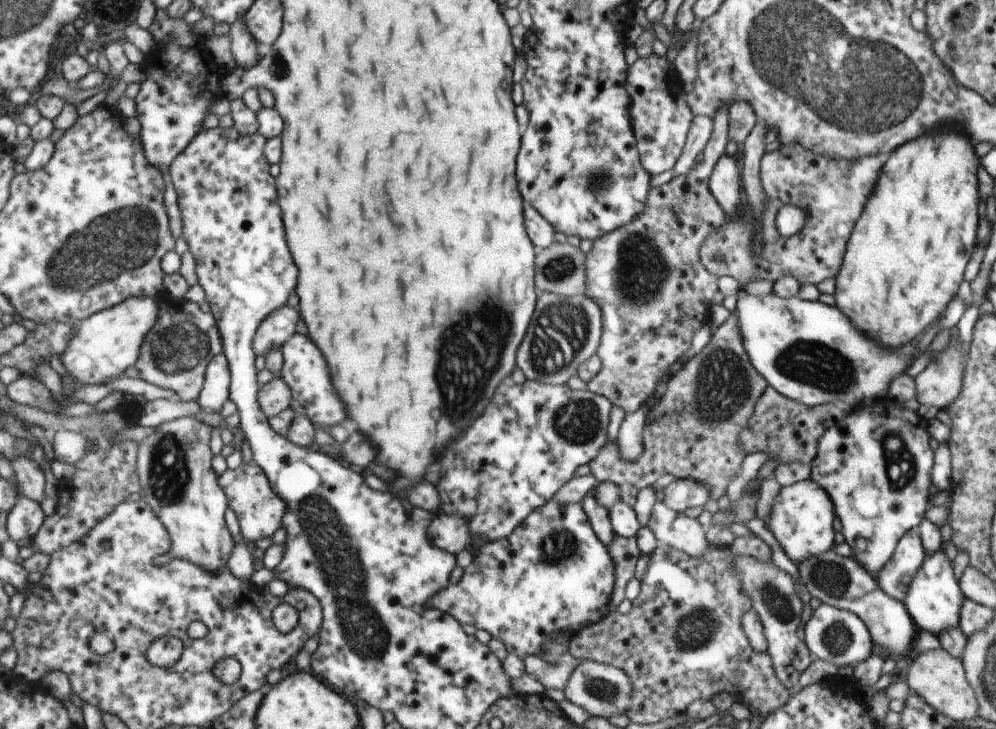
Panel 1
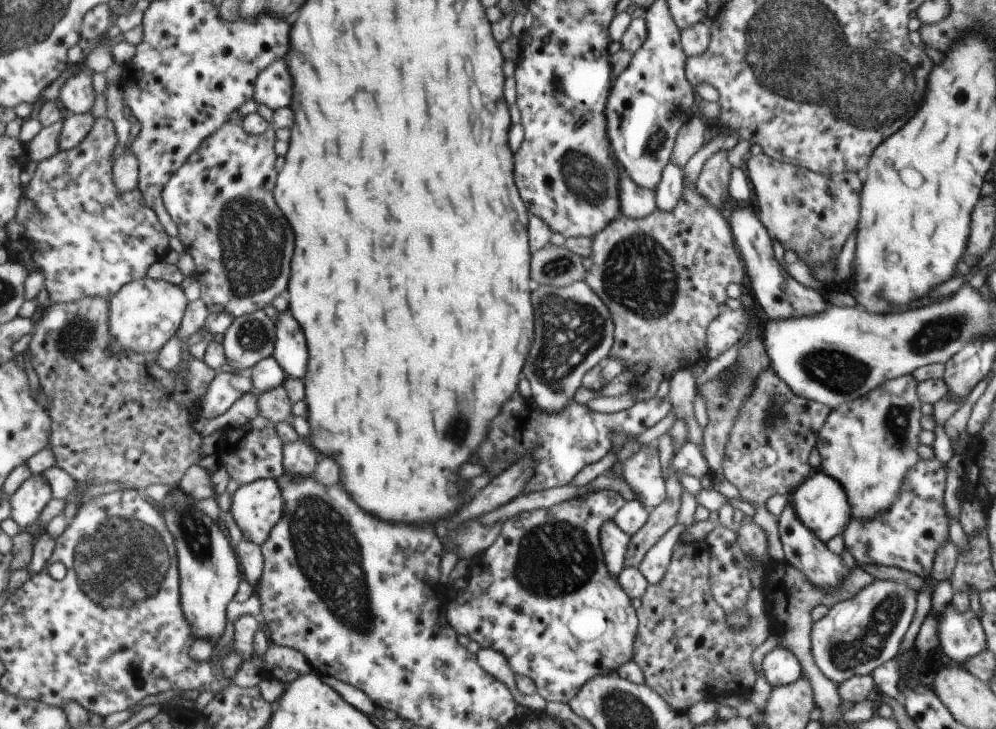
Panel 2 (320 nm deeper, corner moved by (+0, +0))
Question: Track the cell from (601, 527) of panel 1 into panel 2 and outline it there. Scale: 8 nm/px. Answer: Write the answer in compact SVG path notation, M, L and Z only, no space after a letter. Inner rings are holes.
M611 520L601 525L598 539L601 542L605 566L609 574L614 574L616 577L625 568L625 556L629 548L630 537Z

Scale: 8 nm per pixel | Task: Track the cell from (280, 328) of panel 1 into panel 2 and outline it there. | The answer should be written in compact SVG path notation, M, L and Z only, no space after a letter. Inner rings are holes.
M263 309L236 317L224 334L227 364L235 370L245 370L273 357L276 330L276 321L271 320Z

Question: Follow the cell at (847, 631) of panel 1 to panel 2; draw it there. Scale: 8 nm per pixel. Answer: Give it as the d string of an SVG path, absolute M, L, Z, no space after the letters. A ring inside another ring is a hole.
M877 580L863 587L855 597L828 607L828 611L812 626L811 652L816 665L828 679L838 684L853 675L869 675L874 668L892 659L911 622L916 607L916 592L903 583Z

